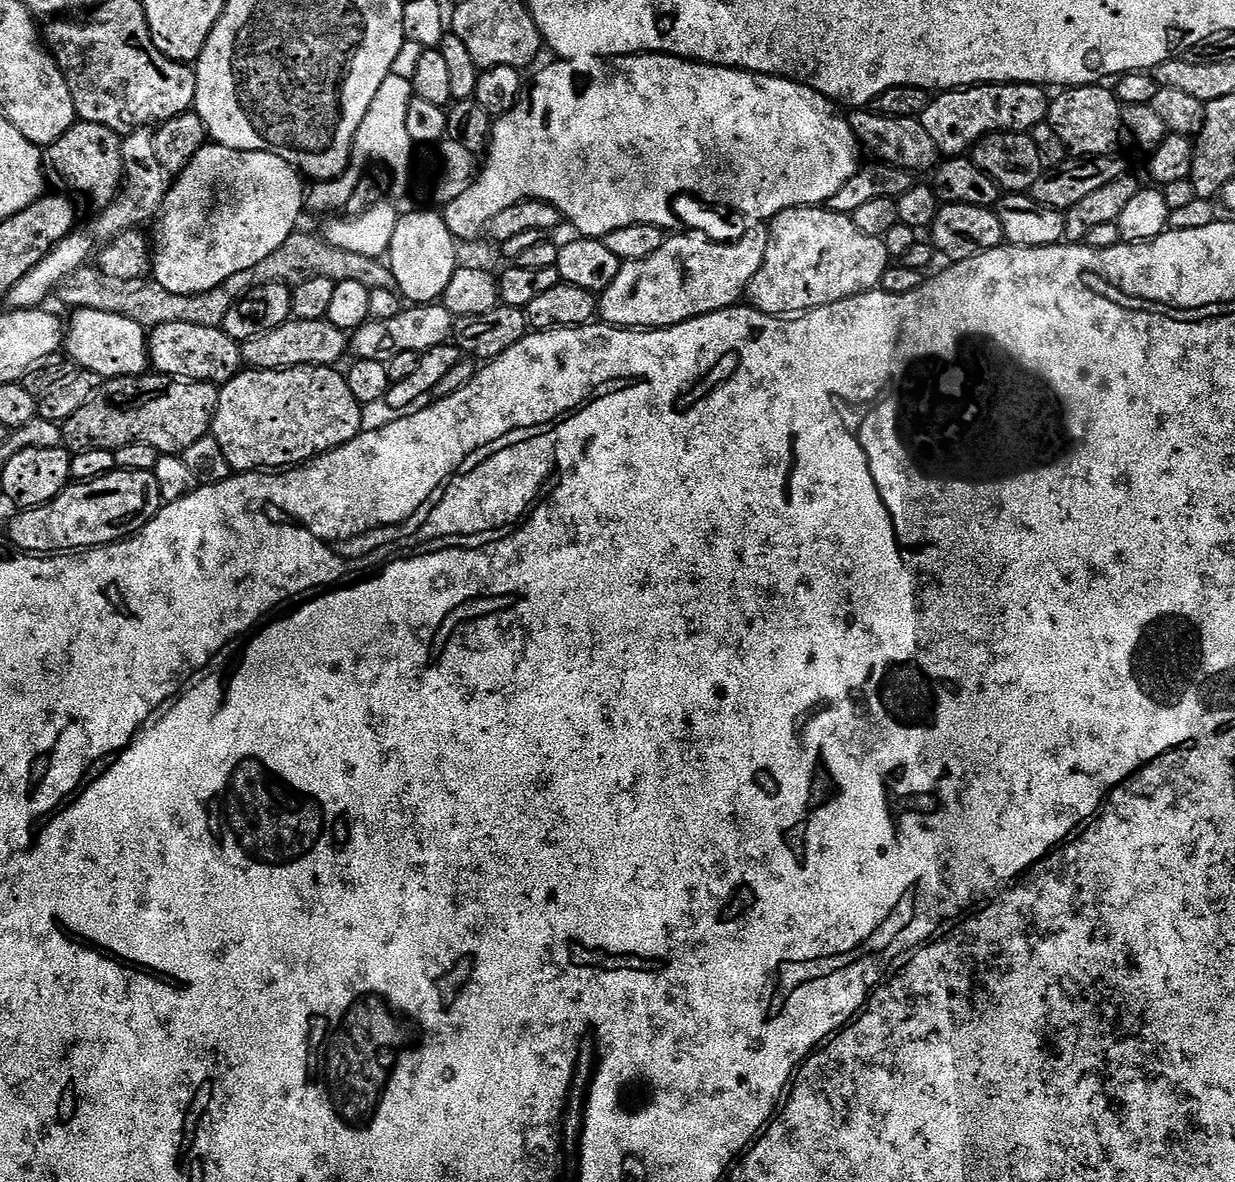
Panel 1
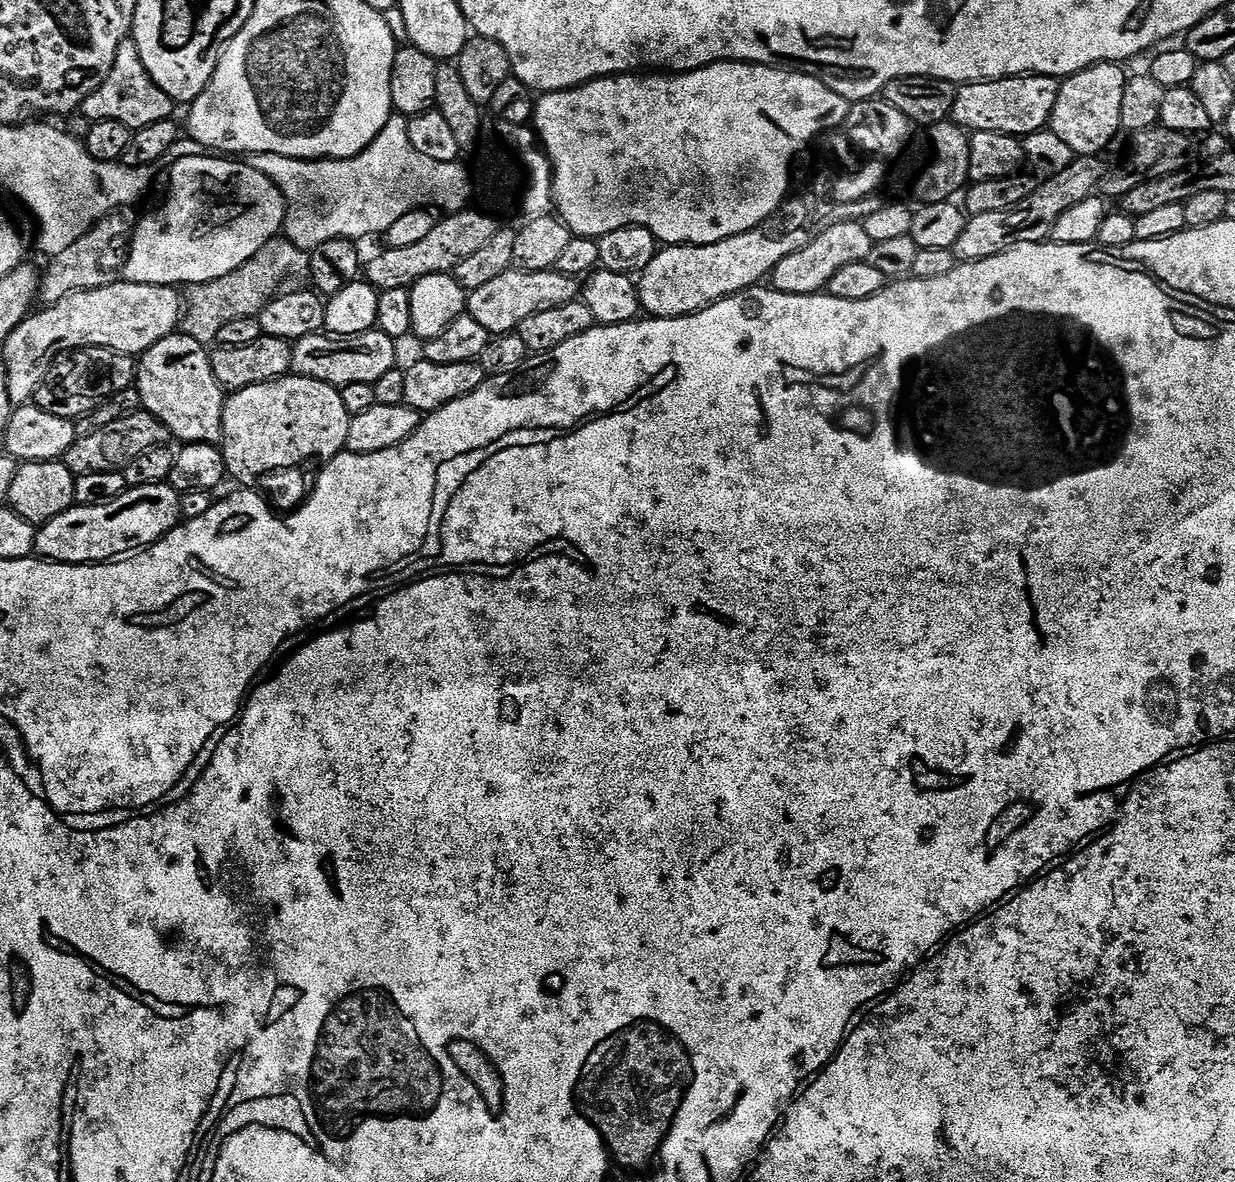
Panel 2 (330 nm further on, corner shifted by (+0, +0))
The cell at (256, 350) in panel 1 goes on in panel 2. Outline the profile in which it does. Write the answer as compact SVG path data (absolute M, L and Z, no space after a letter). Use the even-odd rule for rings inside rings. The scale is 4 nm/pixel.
M373 330L347 338L333 338L328 334L307 336L292 344L292 372L298 376L314 378L318 382L333 384L335 388L345 388L354 382L374 385L382 374L397 367L397 341L385 332Z

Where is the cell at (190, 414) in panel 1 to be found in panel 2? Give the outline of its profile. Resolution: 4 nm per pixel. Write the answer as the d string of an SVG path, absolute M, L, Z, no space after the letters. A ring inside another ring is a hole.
M143 410L130 414L118 422L110 422L102 430L94 434L77 436L74 446L64 455L63 463L71 470L72 475L102 474L103 472L118 472L130 466L142 454L155 448L165 447L169 443L170 433L158 418Z

